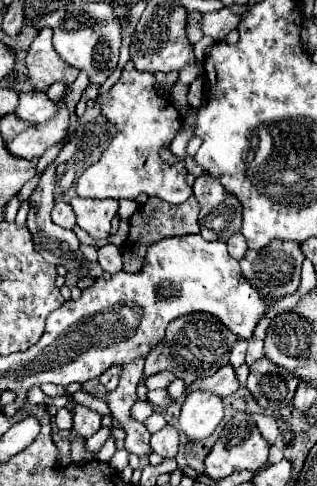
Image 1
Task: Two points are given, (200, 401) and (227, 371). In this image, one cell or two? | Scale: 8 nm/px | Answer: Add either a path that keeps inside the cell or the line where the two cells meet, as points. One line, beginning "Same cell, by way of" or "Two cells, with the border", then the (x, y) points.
Two cells, with the border (186, 393), (190, 393), (193, 391), (206, 391), (210, 394), (215, 394), (216, 396), (219, 396), (222, 399)

